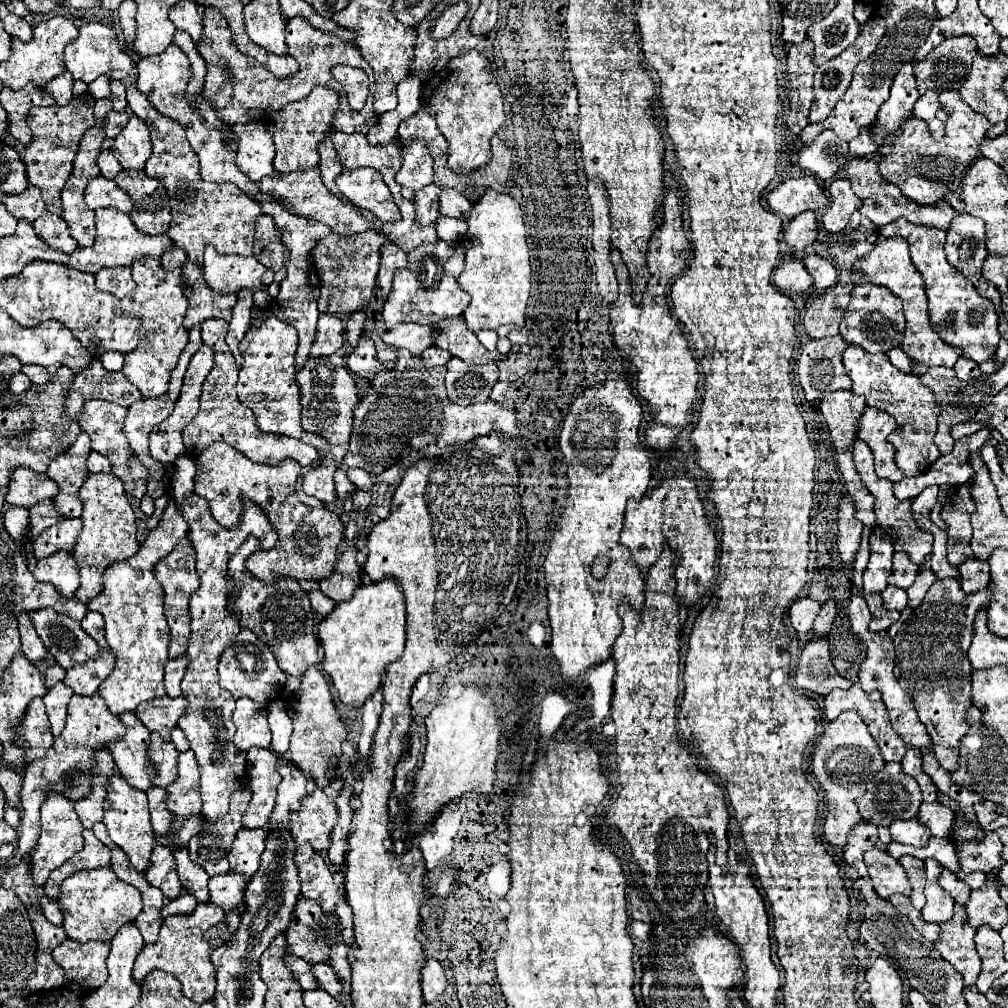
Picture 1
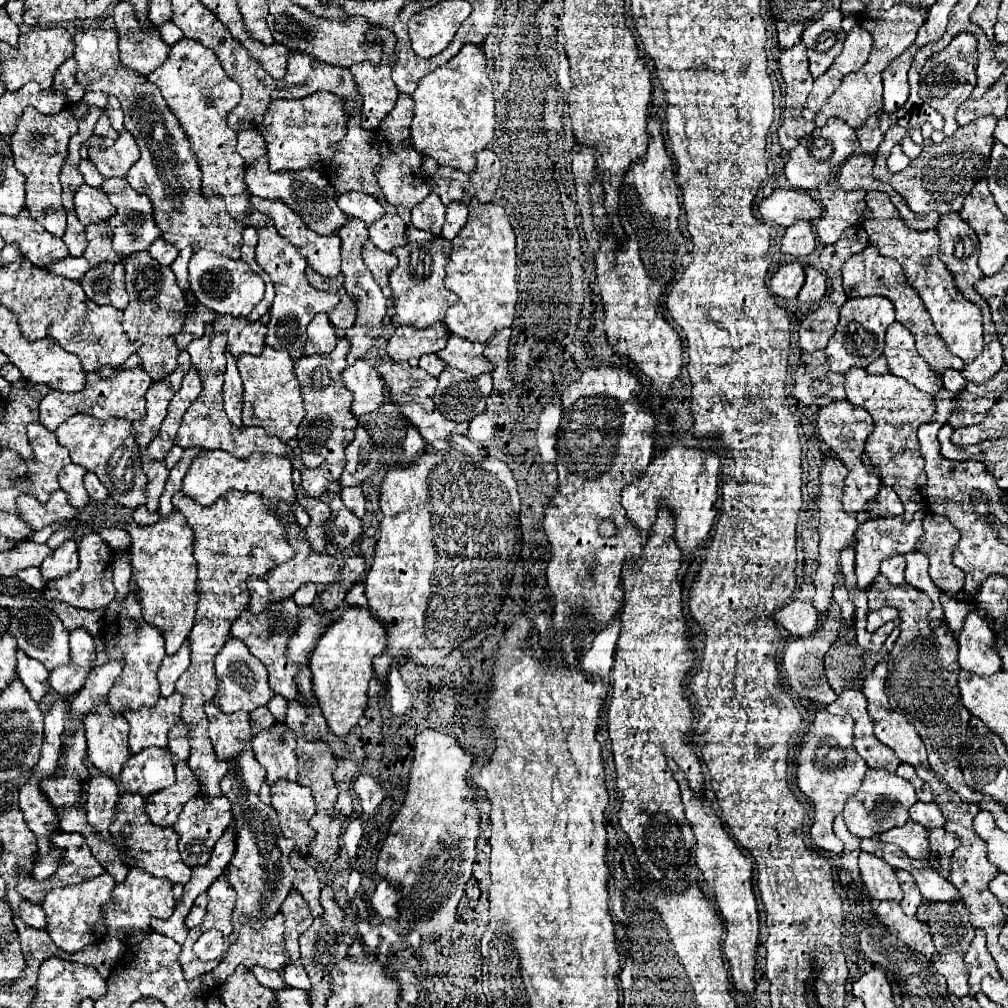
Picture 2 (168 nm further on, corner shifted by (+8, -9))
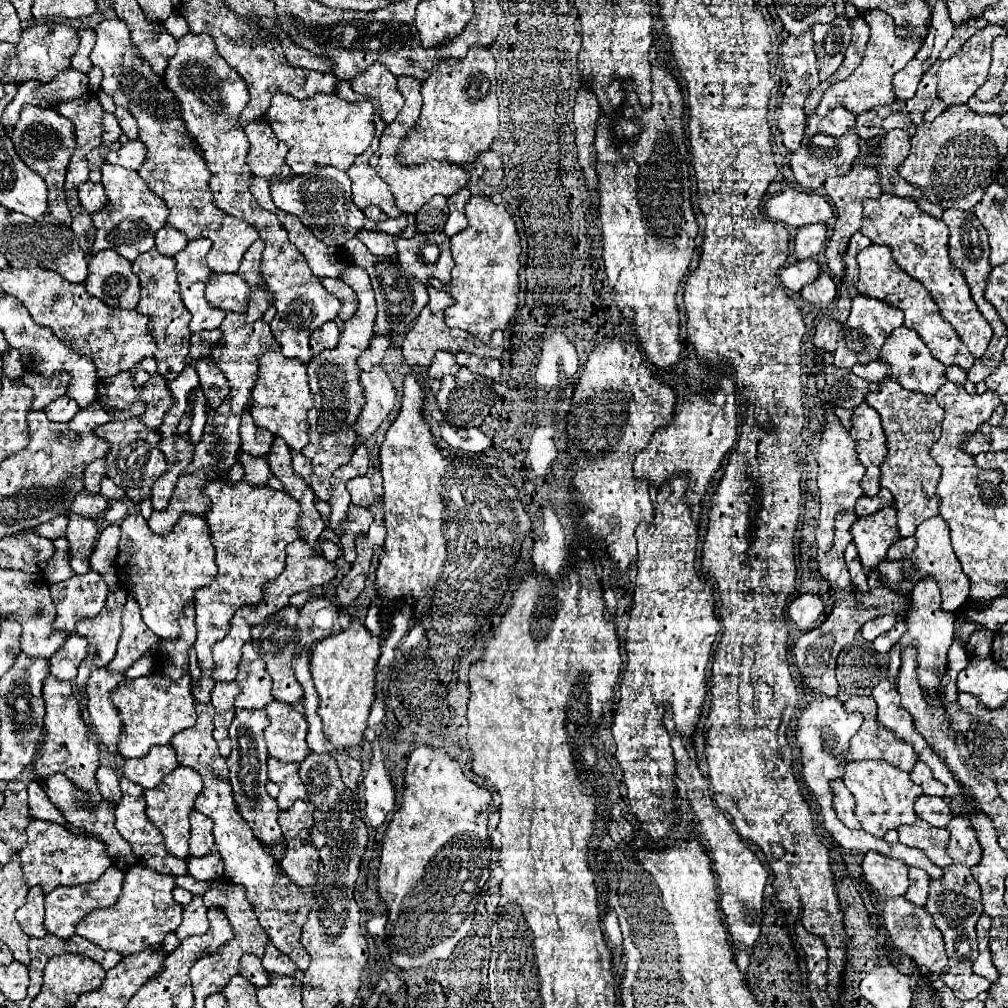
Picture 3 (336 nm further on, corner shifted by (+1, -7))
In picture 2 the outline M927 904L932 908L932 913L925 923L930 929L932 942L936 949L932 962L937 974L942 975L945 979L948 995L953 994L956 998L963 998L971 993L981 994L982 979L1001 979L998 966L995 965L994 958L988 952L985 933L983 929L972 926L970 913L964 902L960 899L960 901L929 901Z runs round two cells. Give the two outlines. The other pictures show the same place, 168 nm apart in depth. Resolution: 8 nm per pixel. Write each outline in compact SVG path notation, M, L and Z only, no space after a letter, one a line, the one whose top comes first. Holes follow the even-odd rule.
M929 901L927 902L932 913L926 920L926 924L932 935L936 952L933 957L933 966L937 974L942 975L947 985L948 995L953 994L956 998L971 995L969 974L967 973L964 956L968 951L975 935L975 927L970 922L970 913L964 902L960 901Z
M981 928L975 929L974 939L969 944L968 951L964 956L971 993L981 994L981 980L985 978L1001 979L998 966L994 958L988 952L986 936Z

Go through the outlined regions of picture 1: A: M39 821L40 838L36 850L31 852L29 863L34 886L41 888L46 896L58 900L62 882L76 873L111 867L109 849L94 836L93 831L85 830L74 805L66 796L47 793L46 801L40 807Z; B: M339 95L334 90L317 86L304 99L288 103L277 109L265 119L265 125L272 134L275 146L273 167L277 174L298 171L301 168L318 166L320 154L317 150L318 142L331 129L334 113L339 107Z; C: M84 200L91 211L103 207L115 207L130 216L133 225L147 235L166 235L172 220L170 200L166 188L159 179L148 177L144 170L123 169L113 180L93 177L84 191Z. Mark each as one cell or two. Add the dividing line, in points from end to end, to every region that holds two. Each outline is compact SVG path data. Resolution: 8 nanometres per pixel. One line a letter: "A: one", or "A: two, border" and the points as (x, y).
A: two, border (84, 829), (82, 831), (83, 844), (81, 848), (49, 875), (42, 889)
B: one
C: two, border (113, 180), (131, 201), (133, 207), (129, 214)

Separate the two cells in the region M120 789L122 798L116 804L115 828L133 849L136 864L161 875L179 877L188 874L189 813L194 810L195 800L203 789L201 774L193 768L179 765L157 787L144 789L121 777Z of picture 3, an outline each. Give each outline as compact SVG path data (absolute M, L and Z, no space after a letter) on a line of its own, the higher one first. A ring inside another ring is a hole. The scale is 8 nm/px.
M179 765L172 774L166 776L161 784L151 789L144 789L147 818L159 828L164 837L164 846L177 858L188 858L190 822L189 813L194 810L195 800L203 789L201 774L193 768Z
M120 778L120 789L122 798L115 809L115 828L121 835L121 838L129 843L133 849L133 855L136 858L136 864L141 867L147 867L150 871L158 872L161 875L173 875L175 877L188 874L188 865L186 858L177 858L164 846L164 837L159 828L147 818L146 800L144 788L138 786L134 782L130 782L127 778Z

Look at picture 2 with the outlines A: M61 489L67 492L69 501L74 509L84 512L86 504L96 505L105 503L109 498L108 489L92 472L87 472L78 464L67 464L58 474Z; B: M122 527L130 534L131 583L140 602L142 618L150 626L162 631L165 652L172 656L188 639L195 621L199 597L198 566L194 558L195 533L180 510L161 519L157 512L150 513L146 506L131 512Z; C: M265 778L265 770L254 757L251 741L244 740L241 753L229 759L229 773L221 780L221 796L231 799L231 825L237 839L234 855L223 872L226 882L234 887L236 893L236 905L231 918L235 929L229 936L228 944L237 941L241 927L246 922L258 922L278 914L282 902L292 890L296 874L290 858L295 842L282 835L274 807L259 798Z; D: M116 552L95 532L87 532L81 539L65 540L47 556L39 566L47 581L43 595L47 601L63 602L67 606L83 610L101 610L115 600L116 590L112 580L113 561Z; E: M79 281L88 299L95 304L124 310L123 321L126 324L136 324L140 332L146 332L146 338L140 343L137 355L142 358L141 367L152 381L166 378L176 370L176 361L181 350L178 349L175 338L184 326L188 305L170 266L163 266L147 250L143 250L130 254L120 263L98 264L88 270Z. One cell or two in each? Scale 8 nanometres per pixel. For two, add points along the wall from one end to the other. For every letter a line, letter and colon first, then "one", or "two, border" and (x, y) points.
A: two, border (87, 472), (83, 477), (83, 484), (92, 503)
B: two, border (131, 517), (140, 525), (150, 525), (160, 520)
C: one
D: two, border (78, 540), (77, 568), (74, 571), (47, 581)
E: two, border (123, 262), (124, 284), (128, 294), (128, 302), (124, 310)

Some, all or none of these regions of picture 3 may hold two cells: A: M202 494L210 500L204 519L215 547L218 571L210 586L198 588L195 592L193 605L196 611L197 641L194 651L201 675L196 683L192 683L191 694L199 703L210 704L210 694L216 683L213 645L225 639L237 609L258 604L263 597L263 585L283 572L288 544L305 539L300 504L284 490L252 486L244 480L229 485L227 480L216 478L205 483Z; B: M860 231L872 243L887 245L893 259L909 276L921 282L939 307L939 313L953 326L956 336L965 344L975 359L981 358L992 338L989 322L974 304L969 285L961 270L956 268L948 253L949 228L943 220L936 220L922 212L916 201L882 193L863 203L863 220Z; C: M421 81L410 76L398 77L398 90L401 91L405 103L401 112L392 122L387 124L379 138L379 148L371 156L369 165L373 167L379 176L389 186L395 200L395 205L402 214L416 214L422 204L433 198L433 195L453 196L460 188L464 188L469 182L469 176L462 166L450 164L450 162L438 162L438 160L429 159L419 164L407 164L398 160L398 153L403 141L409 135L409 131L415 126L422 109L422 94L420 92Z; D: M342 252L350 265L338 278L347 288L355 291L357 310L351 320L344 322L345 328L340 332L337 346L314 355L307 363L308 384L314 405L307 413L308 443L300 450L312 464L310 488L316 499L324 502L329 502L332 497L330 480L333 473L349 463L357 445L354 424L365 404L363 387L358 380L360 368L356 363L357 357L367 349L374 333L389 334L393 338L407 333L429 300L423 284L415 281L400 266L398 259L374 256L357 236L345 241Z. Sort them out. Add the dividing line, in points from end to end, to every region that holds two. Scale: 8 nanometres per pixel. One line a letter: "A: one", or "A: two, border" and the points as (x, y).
A: one
B: one
C: one
D: two, border (350, 263), (355, 263), (363, 268), (369, 277), (375, 301), (374, 332)

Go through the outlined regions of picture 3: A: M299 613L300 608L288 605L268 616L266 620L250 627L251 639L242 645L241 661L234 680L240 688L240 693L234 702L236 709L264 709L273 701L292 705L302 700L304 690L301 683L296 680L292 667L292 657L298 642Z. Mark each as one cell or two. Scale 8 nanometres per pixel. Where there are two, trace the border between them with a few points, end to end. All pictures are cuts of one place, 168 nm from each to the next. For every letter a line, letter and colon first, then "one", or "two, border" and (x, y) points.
A: two, border (250, 641), (252, 647), (264, 662), (266, 671), (270, 676), (271, 692), (274, 700)

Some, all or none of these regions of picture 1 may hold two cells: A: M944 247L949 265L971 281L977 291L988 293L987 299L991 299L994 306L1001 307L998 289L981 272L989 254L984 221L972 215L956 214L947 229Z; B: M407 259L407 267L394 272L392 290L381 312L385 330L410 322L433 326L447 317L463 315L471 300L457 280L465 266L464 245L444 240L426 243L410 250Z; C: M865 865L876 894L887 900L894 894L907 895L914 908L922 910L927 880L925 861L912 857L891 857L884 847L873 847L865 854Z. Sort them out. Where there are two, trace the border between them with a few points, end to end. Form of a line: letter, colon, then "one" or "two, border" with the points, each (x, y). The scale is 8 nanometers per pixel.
A: one
B: one
C: two, border (899, 859), (910, 883), (910, 895)

